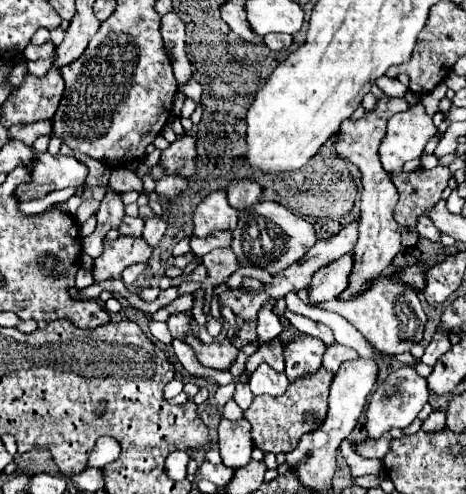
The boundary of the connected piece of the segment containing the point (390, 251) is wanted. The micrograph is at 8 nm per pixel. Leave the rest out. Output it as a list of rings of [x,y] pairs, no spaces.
[[[382,97],[376,99],[376,107],[372,111],[368,111],[362,119],[346,119],[338,133],[336,133],[336,155],[342,159],[352,161],[360,173],[362,173],[362,201],[360,201],[360,225],[358,225],[358,241],[354,245],[354,267],[350,271],[350,283],[348,289],[340,295],[342,301],[354,299],[356,295],[364,293],[366,289],[372,287],[372,281],[392,263],[392,259],[396,257],[396,253],[401,249],[401,233],[400,225],[394,221],[392,211],[394,205],[398,203],[398,191],[394,187],[394,183],[390,181],[390,175],[384,171],[384,167],[380,165],[380,157],[378,157],[378,145],[380,139],[384,137],[386,131],[386,121],[396,115],[406,111],[410,105],[406,103],[406,99],[392,99],[392,97]]]

